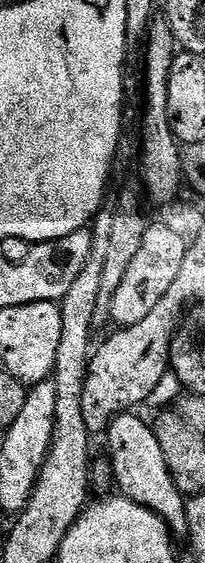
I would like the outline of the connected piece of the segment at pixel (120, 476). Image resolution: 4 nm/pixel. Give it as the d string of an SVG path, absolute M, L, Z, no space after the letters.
M135 413L119 414L108 425L106 439L108 438L108 454L112 467L112 477L115 485L120 485L119 493L131 502L142 504L150 508L150 512L157 514L167 524L173 535L184 536L188 533L188 504L185 495L181 494L168 471L166 458L162 446L158 444L156 431Z

